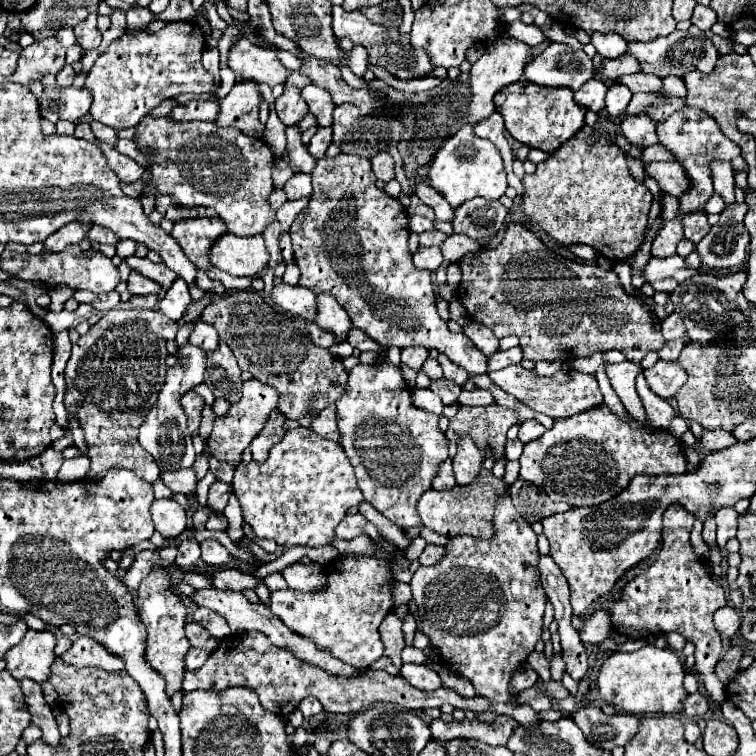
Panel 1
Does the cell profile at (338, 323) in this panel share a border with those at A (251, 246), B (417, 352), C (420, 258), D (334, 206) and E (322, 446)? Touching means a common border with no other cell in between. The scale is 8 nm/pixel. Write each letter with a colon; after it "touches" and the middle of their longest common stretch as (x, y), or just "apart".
A: apart
B: apart
C: apart
D: touches (339, 304)
E: apart

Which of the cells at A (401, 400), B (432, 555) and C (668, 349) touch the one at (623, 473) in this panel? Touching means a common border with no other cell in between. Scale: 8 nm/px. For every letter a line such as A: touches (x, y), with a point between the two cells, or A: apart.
A: apart
B: apart
C: apart

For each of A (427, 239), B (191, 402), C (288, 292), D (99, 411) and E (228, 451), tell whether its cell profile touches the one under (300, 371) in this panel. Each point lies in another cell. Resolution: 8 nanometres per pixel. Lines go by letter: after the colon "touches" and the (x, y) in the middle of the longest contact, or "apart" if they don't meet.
A: apart
B: apart
C: touches (286, 312)
D: touches (204, 307)
E: touches (272, 386)

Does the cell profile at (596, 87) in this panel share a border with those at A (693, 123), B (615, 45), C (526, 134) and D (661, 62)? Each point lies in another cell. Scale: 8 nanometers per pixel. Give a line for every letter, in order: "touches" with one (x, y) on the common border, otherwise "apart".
A: apart
B: apart
C: touches (577, 102)
D: apart

